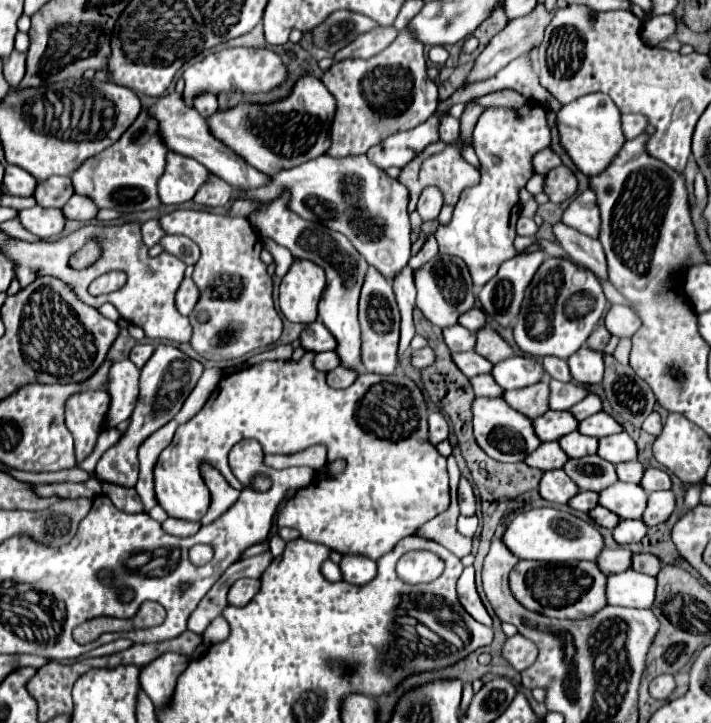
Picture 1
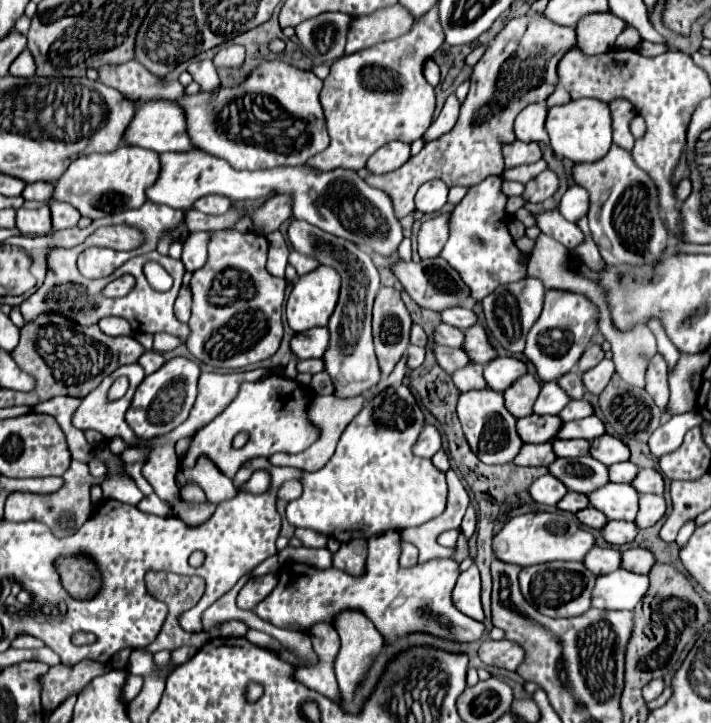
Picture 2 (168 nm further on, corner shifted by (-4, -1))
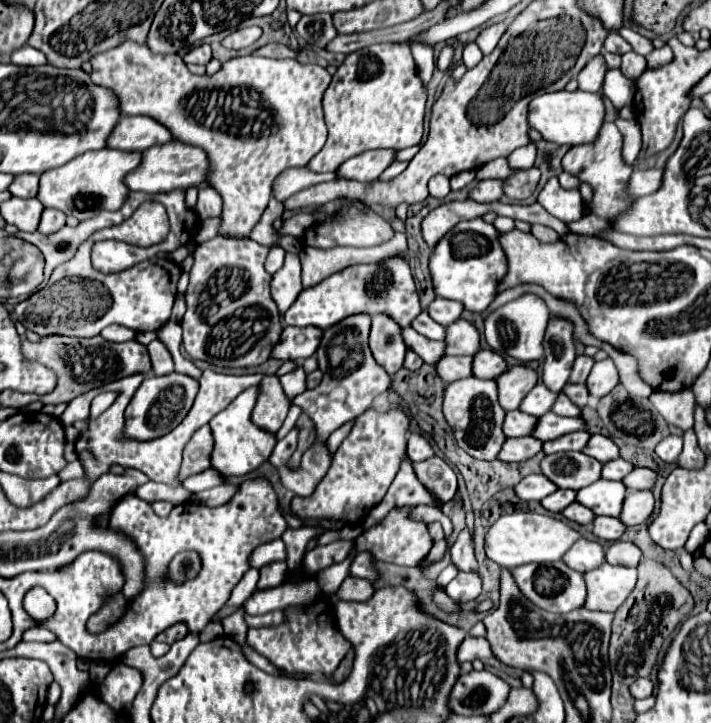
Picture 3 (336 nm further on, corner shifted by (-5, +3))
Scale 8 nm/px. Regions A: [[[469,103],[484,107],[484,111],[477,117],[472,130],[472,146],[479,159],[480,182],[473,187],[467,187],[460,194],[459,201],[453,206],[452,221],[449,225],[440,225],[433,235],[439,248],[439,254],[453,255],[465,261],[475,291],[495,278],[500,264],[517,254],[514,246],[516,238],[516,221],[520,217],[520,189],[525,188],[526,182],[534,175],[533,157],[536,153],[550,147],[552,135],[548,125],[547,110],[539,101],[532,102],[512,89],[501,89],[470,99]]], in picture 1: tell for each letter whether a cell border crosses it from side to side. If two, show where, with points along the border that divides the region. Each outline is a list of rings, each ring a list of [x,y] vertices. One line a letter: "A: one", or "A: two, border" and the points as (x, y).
A: two, border (529, 100), (517, 106), (492, 105), (485, 108)

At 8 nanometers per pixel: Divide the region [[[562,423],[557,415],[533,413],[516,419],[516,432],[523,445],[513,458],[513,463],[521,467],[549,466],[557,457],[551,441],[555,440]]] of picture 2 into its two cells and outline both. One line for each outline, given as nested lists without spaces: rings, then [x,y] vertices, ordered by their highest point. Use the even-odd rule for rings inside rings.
[[[533,413],[516,419],[516,432],[522,443],[541,444],[554,441],[562,423],[557,415],[540,416]]]
[[[551,442],[523,443],[513,463],[521,467],[549,466],[556,459]]]

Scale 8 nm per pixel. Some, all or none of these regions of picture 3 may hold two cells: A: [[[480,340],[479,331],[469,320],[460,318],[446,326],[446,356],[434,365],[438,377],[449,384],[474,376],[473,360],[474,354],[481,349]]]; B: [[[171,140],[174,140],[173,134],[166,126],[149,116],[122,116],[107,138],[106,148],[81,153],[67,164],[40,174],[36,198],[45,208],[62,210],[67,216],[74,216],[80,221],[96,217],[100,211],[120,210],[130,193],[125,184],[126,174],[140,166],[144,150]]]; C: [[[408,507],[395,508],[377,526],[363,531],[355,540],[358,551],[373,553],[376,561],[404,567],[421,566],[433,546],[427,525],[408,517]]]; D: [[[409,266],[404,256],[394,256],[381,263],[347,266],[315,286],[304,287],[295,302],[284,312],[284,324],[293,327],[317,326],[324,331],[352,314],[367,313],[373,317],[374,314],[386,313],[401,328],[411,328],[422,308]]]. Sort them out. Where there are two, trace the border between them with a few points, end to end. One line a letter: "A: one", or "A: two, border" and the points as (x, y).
A: two, border (446, 355), (471, 355), (473, 357)
B: two, border (107, 147), (125, 150), (142, 152)
C: one
D: one

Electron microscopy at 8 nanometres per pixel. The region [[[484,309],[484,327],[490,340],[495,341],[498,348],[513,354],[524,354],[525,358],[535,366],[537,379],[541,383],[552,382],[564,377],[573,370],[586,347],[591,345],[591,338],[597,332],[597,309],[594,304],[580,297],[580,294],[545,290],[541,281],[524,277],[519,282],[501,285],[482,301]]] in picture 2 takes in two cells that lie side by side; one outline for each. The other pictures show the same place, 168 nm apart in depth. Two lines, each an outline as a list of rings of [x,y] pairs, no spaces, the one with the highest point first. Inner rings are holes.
[[[524,277],[519,282],[499,286],[499,289],[484,298],[482,301],[484,327],[489,333],[490,340],[495,341],[498,348],[508,350],[512,355],[524,353],[528,332],[538,321],[546,292],[541,281]]]
[[[556,289],[548,290],[545,293],[545,301],[542,312],[538,317],[538,321],[532,325],[528,332],[527,342],[524,349],[525,358],[535,366],[537,379],[541,383],[552,382],[564,377],[573,370],[586,347],[591,345],[591,338],[597,332],[597,309],[594,304],[580,297],[580,294],[572,294],[569,292],[558,291]]]

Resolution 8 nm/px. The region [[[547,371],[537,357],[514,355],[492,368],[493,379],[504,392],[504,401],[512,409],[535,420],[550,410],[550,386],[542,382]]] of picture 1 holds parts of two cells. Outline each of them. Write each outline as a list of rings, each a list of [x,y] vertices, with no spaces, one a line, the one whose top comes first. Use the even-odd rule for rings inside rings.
[[[514,355],[492,368],[493,379],[505,391],[522,389],[542,382],[547,371],[537,357]]]
[[[547,382],[504,392],[504,401],[512,409],[535,420],[550,410],[550,386]]]

